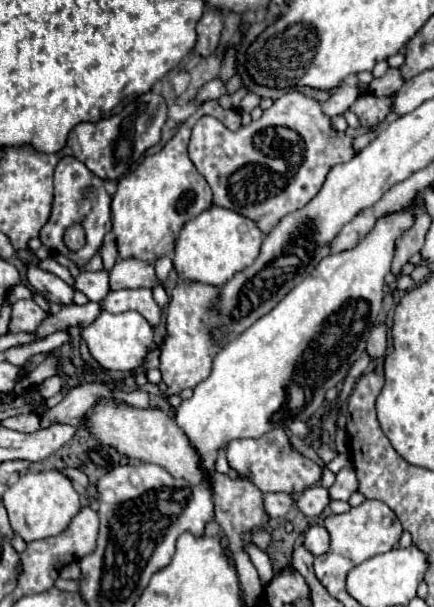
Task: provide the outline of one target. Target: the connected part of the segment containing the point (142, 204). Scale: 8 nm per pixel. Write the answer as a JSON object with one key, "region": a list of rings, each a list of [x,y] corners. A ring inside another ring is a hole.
{"region":[[[209,100],[201,104],[195,110],[195,114],[179,126],[177,134],[163,146],[161,152],[147,156],[131,174],[123,176],[117,182],[117,192],[113,194],[113,202],[111,202],[111,222],[117,240],[117,250],[123,260],[137,258],[137,260],[153,262],[173,252],[183,224],[195,218],[197,214],[201,214],[203,210],[211,208],[213,204],[211,188],[207,180],[197,172],[197,168],[193,166],[187,154],[191,128],[205,114],[219,118],[233,132],[241,128],[239,110],[225,110],[215,100]]]}

